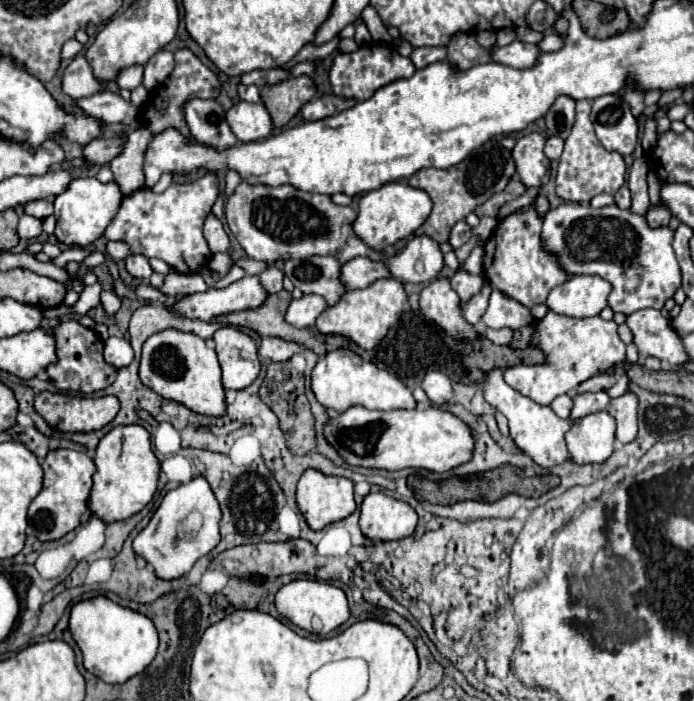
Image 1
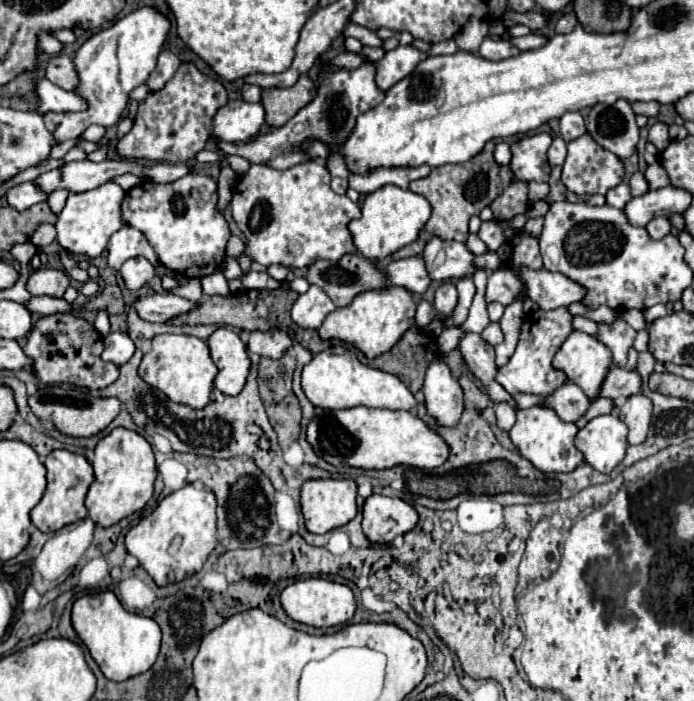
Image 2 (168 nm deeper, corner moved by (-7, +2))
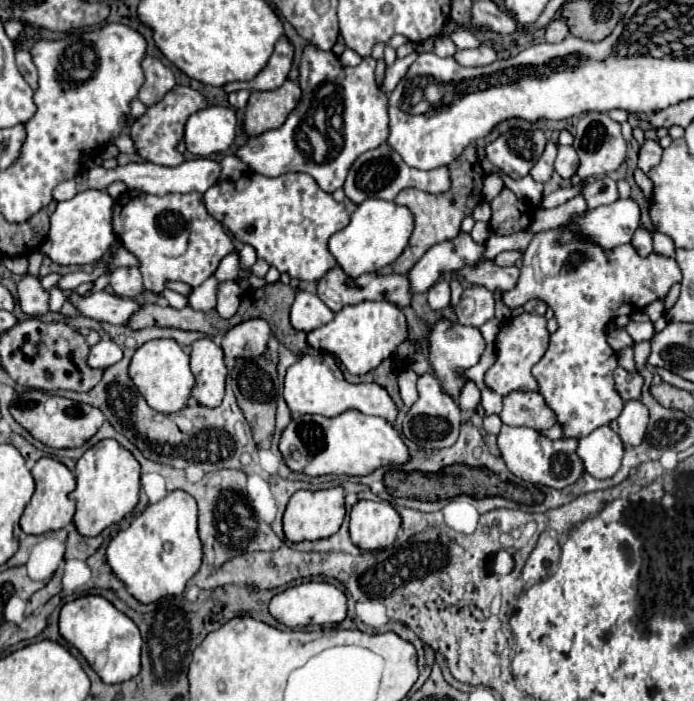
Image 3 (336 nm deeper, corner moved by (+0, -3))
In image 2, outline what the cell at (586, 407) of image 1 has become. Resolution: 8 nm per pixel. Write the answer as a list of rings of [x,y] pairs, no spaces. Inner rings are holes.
[[[573,382],[563,384],[559,390],[555,390],[555,394],[547,396],[547,406],[553,408],[563,422],[577,422],[581,416],[585,416],[591,402],[593,400],[587,398],[587,394],[583,394],[583,390],[579,390],[579,386]]]

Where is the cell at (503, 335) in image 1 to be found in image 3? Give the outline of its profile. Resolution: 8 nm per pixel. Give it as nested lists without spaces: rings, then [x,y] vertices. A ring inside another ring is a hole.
[[[440,317],[430,327],[426,341],[428,341],[428,363],[432,369],[432,375],[436,375],[436,379],[440,379],[440,387],[446,395],[450,395],[452,399],[458,399],[462,387],[468,381],[464,371],[474,367],[480,361],[480,355],[486,347],[482,333],[476,327],[466,327],[460,323],[448,323],[446,317]]]

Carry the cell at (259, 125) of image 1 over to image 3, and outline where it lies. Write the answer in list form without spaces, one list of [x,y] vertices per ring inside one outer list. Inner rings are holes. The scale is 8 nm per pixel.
[[[206,107],[188,117],[184,125],[186,149],[196,157],[226,151],[236,137],[236,115],[230,107]]]

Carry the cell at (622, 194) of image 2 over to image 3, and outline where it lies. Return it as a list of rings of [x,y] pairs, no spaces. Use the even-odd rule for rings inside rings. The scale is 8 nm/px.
[[[598,177],[598,179],[588,179],[584,183],[582,195],[588,203],[590,209],[596,209],[600,205],[608,205],[614,203],[618,199],[618,189],[616,189],[616,181],[610,177]]]

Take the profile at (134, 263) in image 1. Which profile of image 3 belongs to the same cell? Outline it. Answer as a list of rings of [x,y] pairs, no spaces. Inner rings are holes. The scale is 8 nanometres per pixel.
[[[118,267],[110,273],[110,287],[118,297],[136,297],[144,291],[138,267]]]

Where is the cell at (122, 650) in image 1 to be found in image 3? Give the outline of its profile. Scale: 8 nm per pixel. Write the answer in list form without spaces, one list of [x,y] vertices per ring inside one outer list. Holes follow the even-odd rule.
[[[86,595],[66,603],[60,609],[60,635],[82,653],[104,683],[124,683],[140,673],[140,631],[104,597]]]

